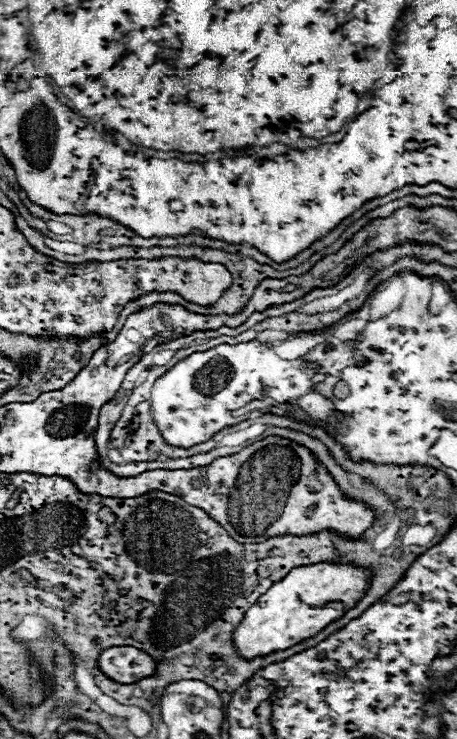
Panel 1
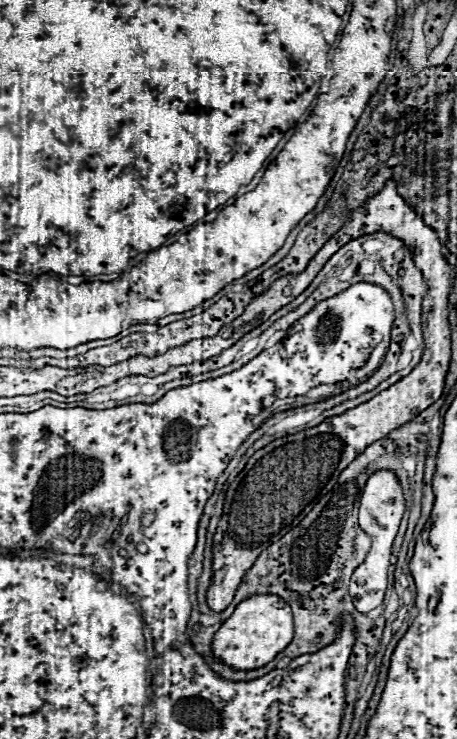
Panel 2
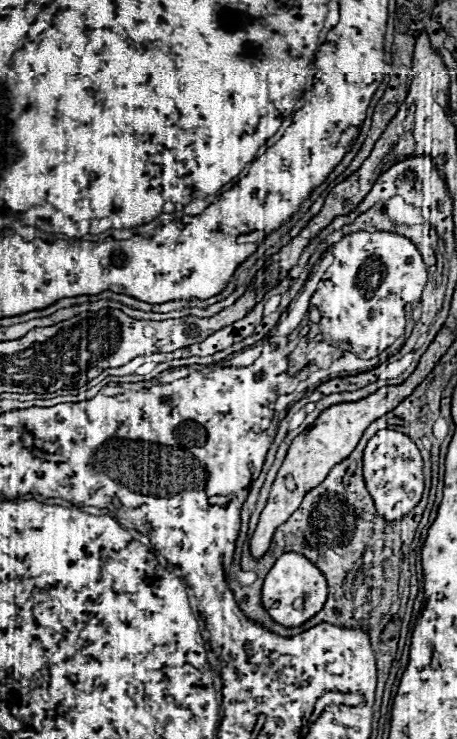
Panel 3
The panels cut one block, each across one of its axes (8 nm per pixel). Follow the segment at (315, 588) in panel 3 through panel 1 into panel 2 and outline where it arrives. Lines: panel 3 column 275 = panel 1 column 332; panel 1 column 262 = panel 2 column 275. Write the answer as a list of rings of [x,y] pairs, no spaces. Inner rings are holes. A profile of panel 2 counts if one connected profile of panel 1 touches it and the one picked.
[[[254,594],[242,600],[232,616],[214,634],[212,650],[228,666],[238,670],[260,668],[274,660],[294,638],[294,616],[288,602],[282,602],[276,594]]]

